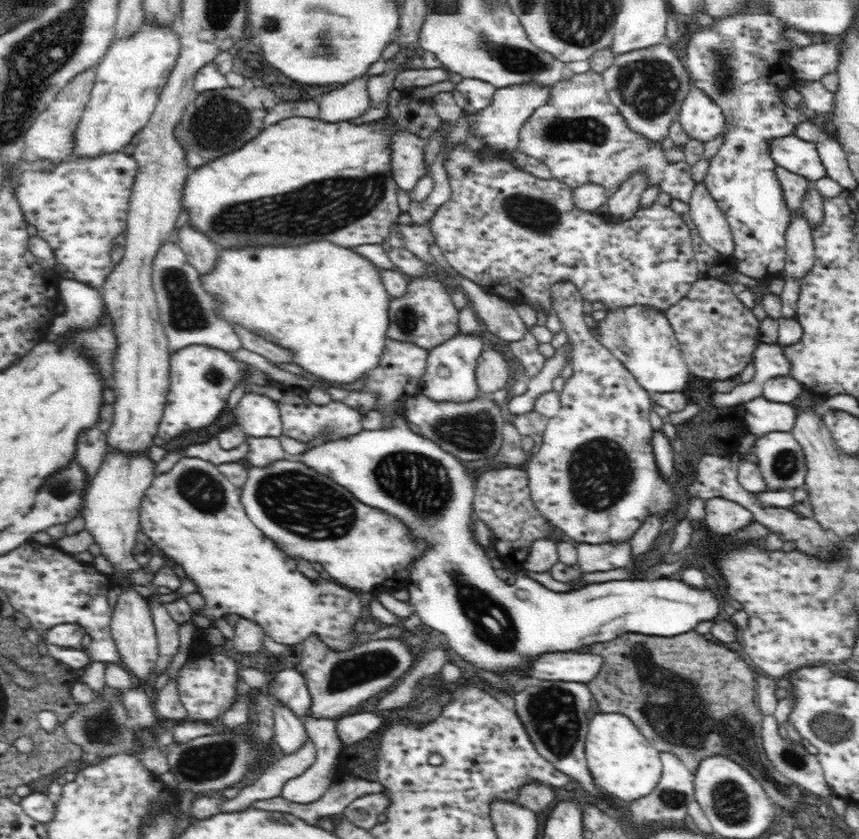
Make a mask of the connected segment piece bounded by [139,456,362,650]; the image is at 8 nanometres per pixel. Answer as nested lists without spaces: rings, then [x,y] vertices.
[[[182,457],[170,470],[156,475],[150,488],[148,488],[143,496],[139,515],[141,532],[154,541],[155,546],[160,548],[160,552],[162,552],[168,560],[172,560],[174,564],[178,564],[178,566],[182,568],[182,572],[190,578],[190,582],[196,584],[198,592],[208,600],[209,618],[220,618],[220,616],[224,617],[226,614],[236,614],[236,616],[240,616],[240,618],[252,620],[252,622],[260,624],[260,626],[264,628],[263,631],[265,634],[280,643],[281,646],[292,646],[292,644],[302,643],[302,640],[306,640],[312,632],[318,632],[318,634],[322,636],[322,640],[335,650],[338,650],[338,648],[340,648],[340,650],[346,650],[346,648],[350,646],[350,642],[355,639],[354,636],[350,634],[350,628],[352,628],[352,624],[356,622],[356,618],[360,616],[362,600],[360,600],[354,592],[344,590],[344,588],[340,588],[340,586],[336,586],[336,584],[330,584],[330,582],[324,582],[324,584],[320,584],[320,586],[312,584],[312,582],[296,568],[296,562],[290,560],[282,550],[278,550],[278,548],[276,548],[264,534],[260,534],[260,530],[250,522],[250,518],[246,516],[246,512],[244,512],[244,508],[242,508],[242,502],[240,502],[240,490],[238,490],[232,482],[226,480],[226,475],[222,474],[217,464],[199,457]]]

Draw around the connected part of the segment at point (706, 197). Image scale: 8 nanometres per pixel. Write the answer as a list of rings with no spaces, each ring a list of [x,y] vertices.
[[[703,180],[695,183],[688,206],[692,222],[704,242],[722,256],[732,256],[734,241],[730,225]]]

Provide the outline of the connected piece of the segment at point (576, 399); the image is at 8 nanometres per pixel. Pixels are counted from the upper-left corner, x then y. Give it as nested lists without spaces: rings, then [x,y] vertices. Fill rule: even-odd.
[[[564,280],[563,282],[556,283],[552,286],[552,293],[550,293],[551,299],[549,304],[552,305],[560,318],[566,326],[566,333],[568,333],[568,340],[572,343],[572,369],[573,376],[566,380],[565,390],[559,394],[561,397],[561,408],[557,416],[550,418],[545,426],[544,434],[540,439],[540,449],[536,454],[530,455],[530,460],[523,467],[528,471],[528,488],[532,495],[532,502],[536,505],[540,514],[544,515],[544,518],[548,522],[552,523],[552,526],[556,527],[558,533],[563,539],[567,539],[573,543],[588,543],[588,544],[600,544],[600,543],[623,543],[628,542],[636,535],[637,530],[642,526],[644,519],[648,515],[661,516],[674,504],[674,493],[670,491],[668,487],[668,480],[663,480],[663,475],[659,471],[658,465],[655,463],[655,455],[652,450],[651,438],[654,434],[652,424],[650,423],[650,409],[653,406],[651,400],[652,394],[644,391],[644,388],[640,387],[640,383],[637,382],[634,375],[614,356],[604,345],[600,344],[594,336],[591,334],[591,330],[583,320],[584,306],[583,297],[578,291],[576,284],[573,284],[570,280]]]

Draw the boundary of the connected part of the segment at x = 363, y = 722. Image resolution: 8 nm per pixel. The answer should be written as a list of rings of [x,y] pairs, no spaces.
[[[372,712],[346,714],[345,716],[346,718],[344,716],[337,718],[335,726],[340,743],[344,748],[356,746],[360,740],[368,738],[382,724],[382,720],[376,714],[372,714]]]

